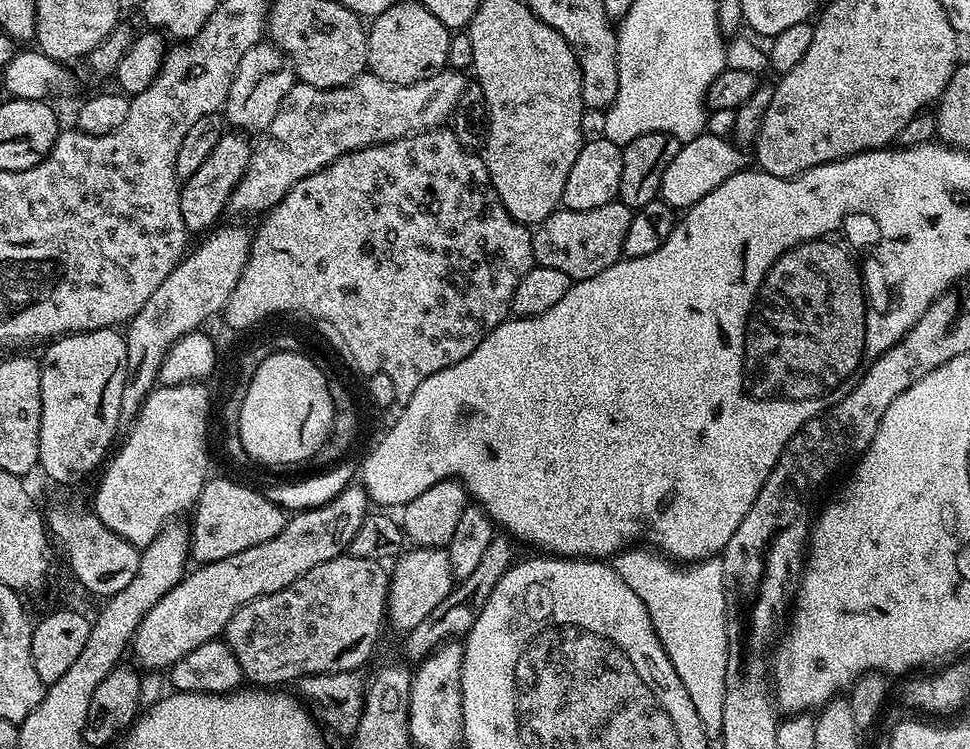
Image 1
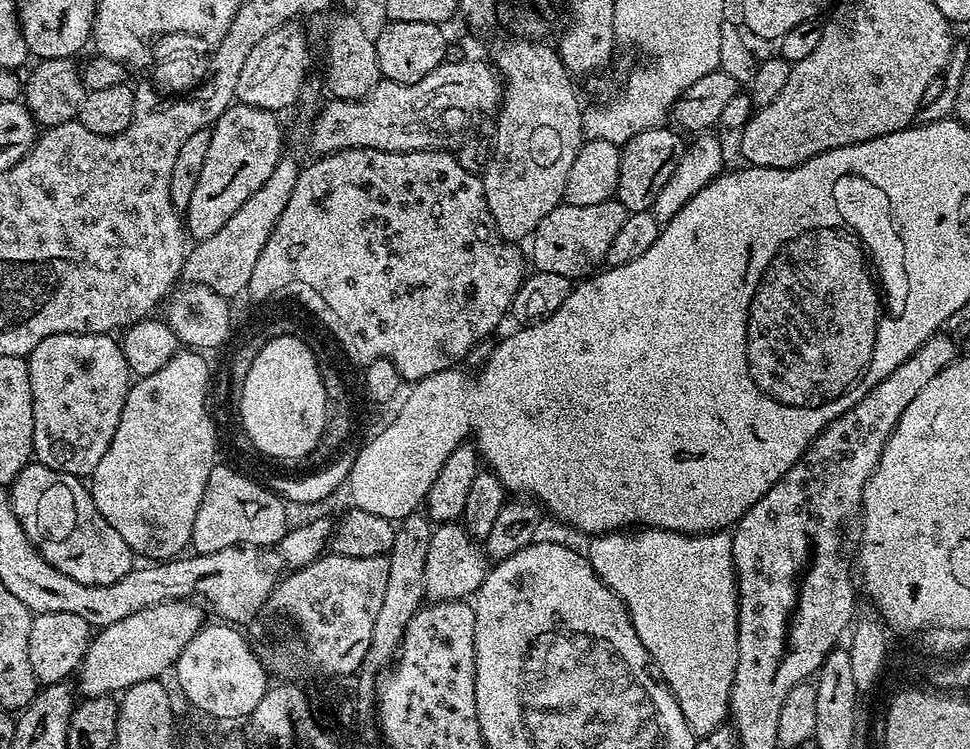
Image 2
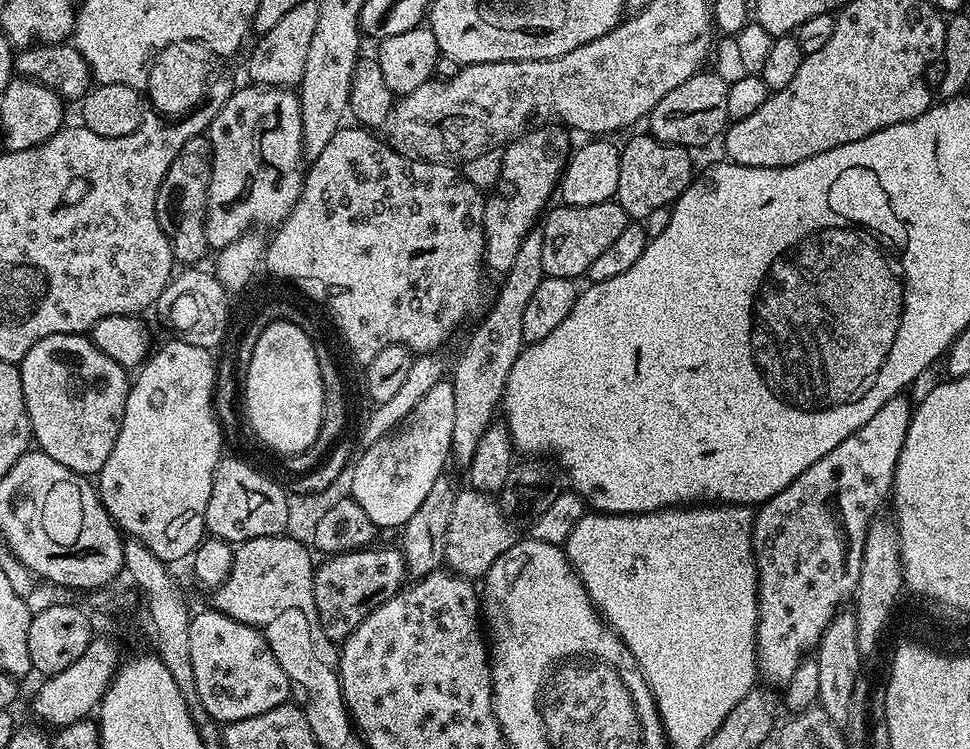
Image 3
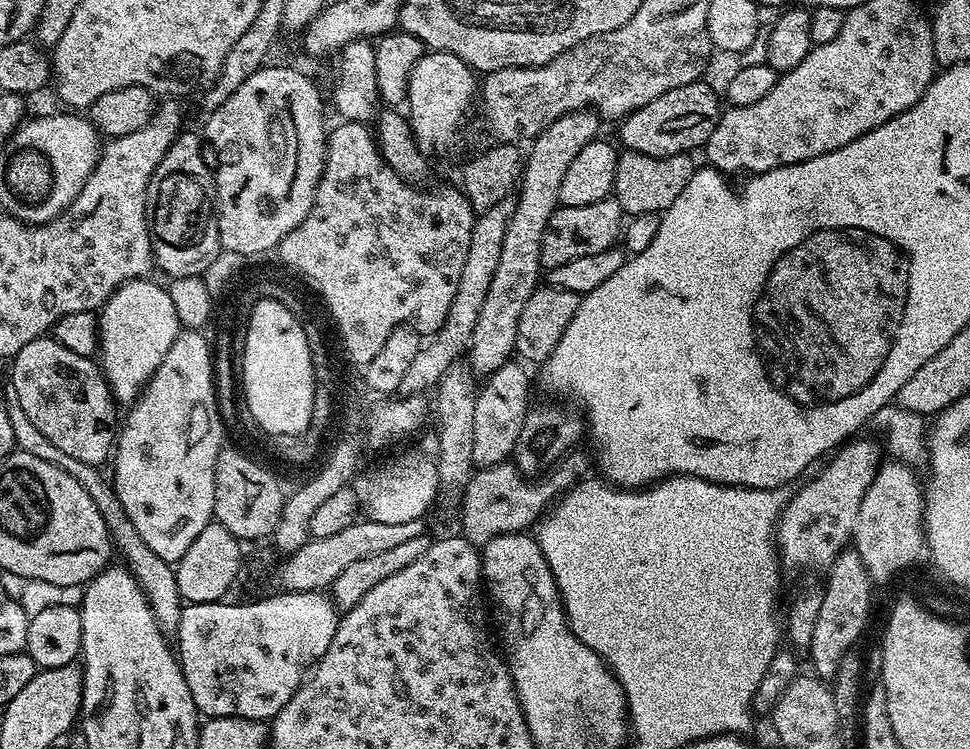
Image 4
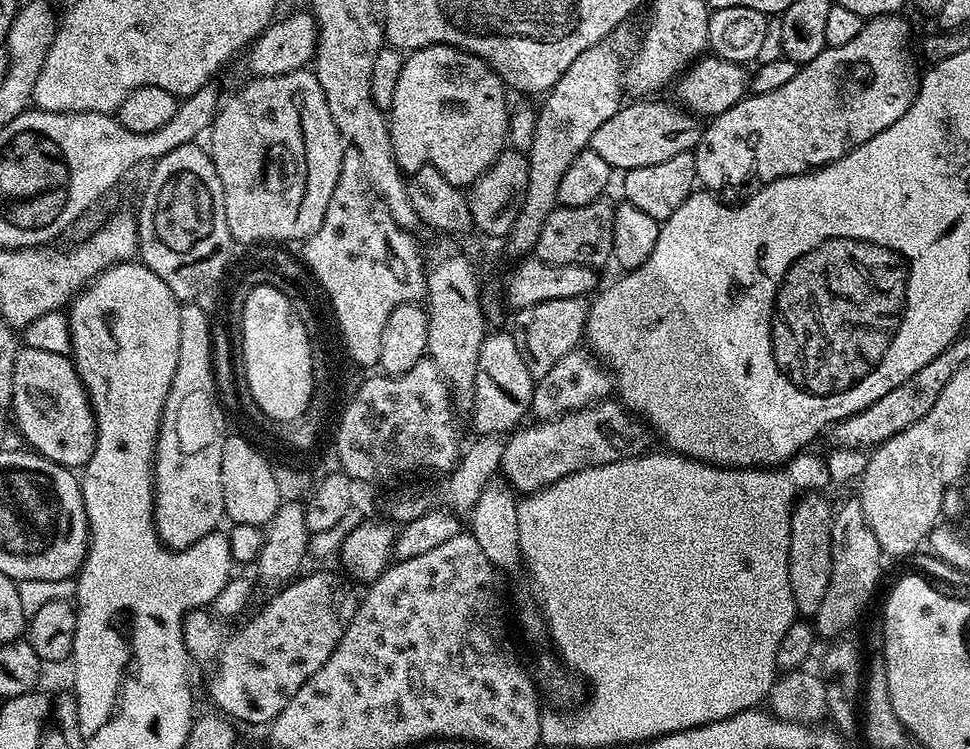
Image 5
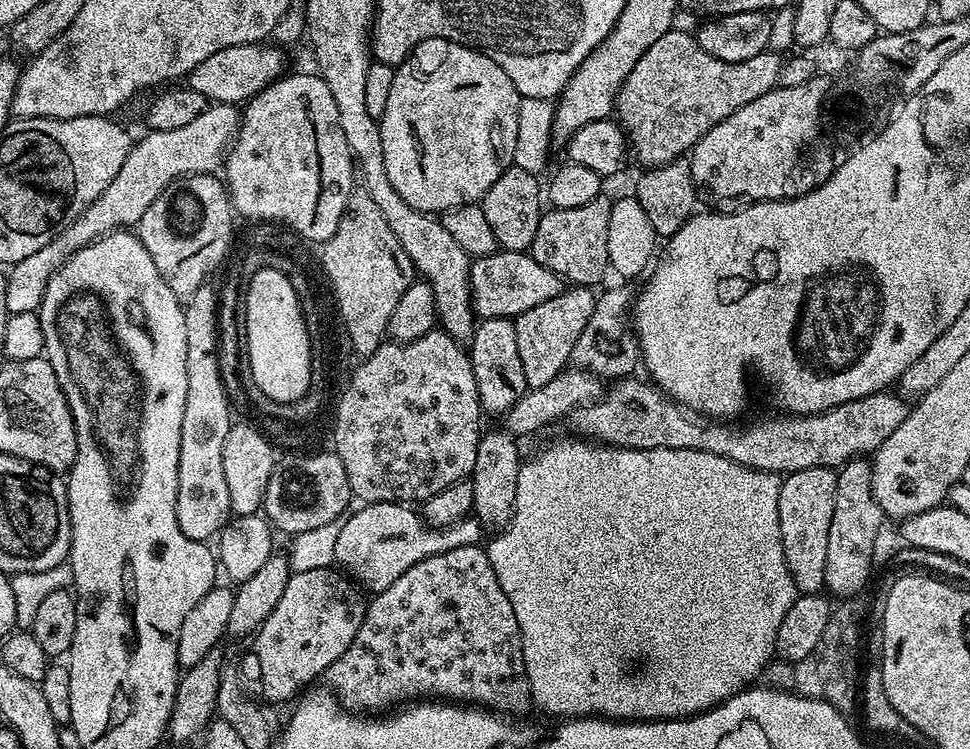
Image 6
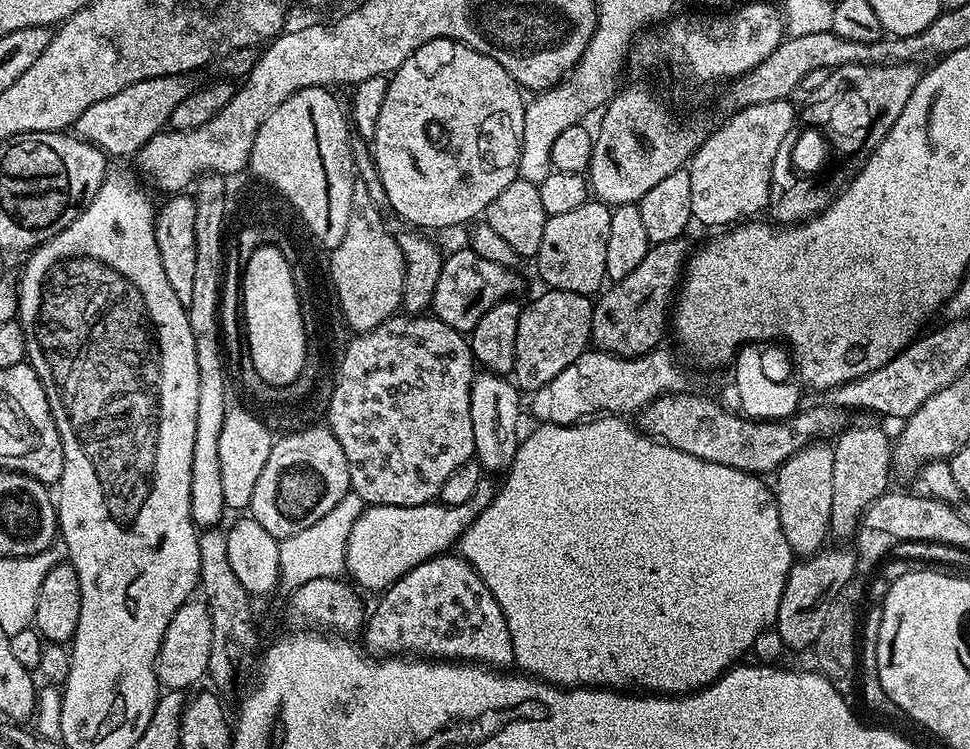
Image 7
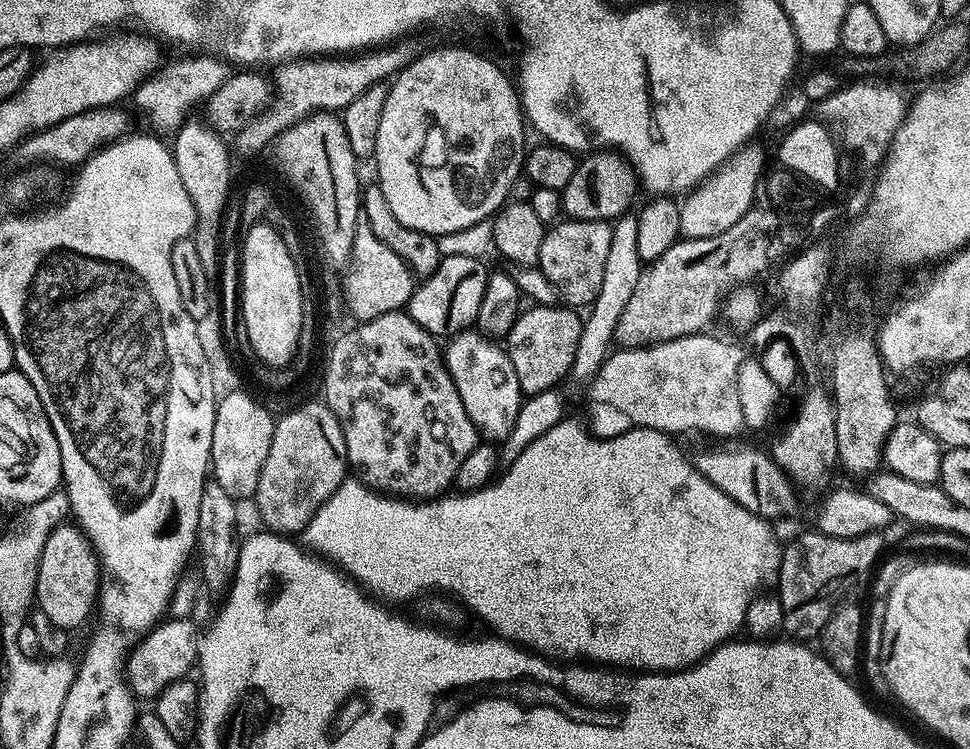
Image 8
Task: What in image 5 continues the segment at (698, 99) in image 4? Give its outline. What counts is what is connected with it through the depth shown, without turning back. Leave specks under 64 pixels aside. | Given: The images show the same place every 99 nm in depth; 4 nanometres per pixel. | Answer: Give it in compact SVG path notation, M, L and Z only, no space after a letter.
M644 98L639 102L625 103L594 134L592 147L613 170L627 170L638 166L654 166L654 162L666 162L674 154L691 152L700 141L701 117L691 113L679 103L663 104L660 98Z

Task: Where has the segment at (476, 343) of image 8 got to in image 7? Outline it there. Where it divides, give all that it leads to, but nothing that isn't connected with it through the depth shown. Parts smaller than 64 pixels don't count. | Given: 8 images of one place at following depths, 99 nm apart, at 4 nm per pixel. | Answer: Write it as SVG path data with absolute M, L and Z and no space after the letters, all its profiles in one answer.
M483 370L473 375L470 390L470 422L474 422L475 459L479 460L485 473L503 473L511 468L514 462L522 439L520 399L522 399L522 393L511 379Z

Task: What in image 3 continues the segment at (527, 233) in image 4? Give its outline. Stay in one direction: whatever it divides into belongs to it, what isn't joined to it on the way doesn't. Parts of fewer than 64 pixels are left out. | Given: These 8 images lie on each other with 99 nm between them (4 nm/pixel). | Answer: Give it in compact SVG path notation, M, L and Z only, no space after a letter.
M533 230L525 236L518 246L518 254L510 265L510 270L503 273L500 289L496 297L491 297L486 311L479 317L480 325L472 332L472 337L464 344L456 365L450 368L450 383L454 390L454 430L452 431L453 461L466 466L474 458L474 450L478 447L478 438L486 432L494 422L495 414L501 407L504 398L506 378L521 348L526 341L522 334L522 314L526 310L526 302L538 290L538 282L544 279L542 270L542 234Z

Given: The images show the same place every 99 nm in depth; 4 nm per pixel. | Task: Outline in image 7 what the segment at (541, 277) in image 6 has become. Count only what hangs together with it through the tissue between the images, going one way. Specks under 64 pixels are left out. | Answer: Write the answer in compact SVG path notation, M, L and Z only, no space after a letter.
M464 246L461 252L448 252L444 257L442 274L438 274L438 286L434 289L431 311L436 319L446 322L454 330L471 333L473 326L500 300L517 295L520 288L519 271L498 266L498 262L486 262L471 247Z

